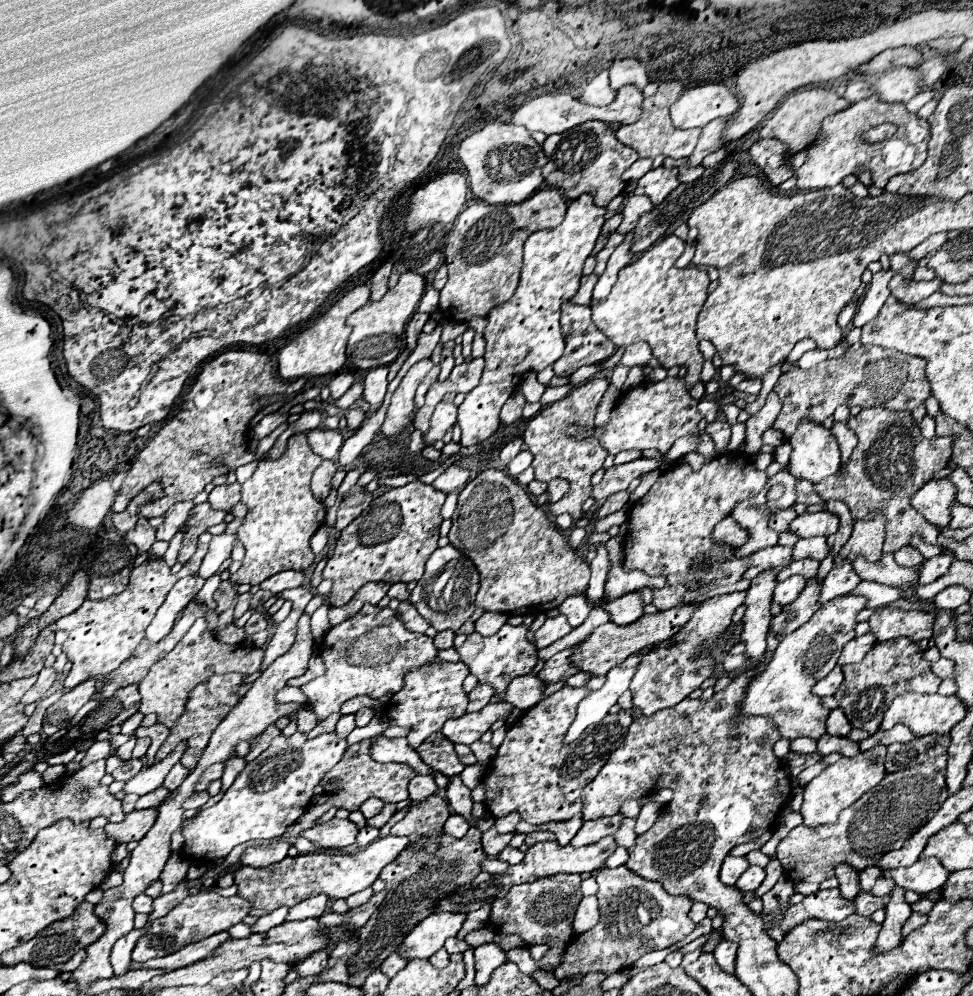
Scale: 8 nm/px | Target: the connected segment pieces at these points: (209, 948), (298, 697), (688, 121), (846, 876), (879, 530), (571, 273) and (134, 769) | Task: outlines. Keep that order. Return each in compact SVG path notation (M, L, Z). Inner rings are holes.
M218 932L216 936L208 936L196 944L188 944L184 946L180 952L174 952L174 954L168 954L164 958L156 958L156 960L150 960L148 964L136 964L132 962L132 970L134 968L184 968L188 964L194 964L194 962L200 962L208 956L214 954L214 950L224 944L226 940L230 940L230 934L228 932Z
M284 686L278 694L276 694L276 702L284 704L284 702L300 702L304 704L304 694L298 690L298 688L292 688L292 686Z
M704 84L682 92L670 106L676 128L702 128L716 118L728 118L736 112L738 98L722 84Z
M846 864L836 868L836 878L840 882L840 892L846 900L854 900L856 894L860 892L860 880L858 880L858 872L854 868L848 868Z
M880 510L870 512L866 520L856 520L848 542L842 546L840 554L836 556L836 562L840 562L842 558L854 560L854 556L858 552L864 552L864 556L868 556L868 560L880 560L884 532L886 532L884 524L886 524L886 520Z
M582 194L568 206L564 222L558 228L534 232L526 240L520 284L514 296L488 314L488 326L484 330L486 368L480 384L466 394L458 408L458 424L462 428L460 446L486 442L500 428L500 408L516 390L522 374L528 370L540 372L562 356L564 336L560 332L560 308L572 300L578 290L582 266L594 250L604 224L604 212L604 208L592 202L592 196Z
M132 758L132 760L128 760L128 762L122 762L122 766L112 772L112 776L114 776L114 780L124 780L124 782L128 782L130 778L134 778L134 776L142 770L142 766L144 766L144 762L142 762L140 758Z

